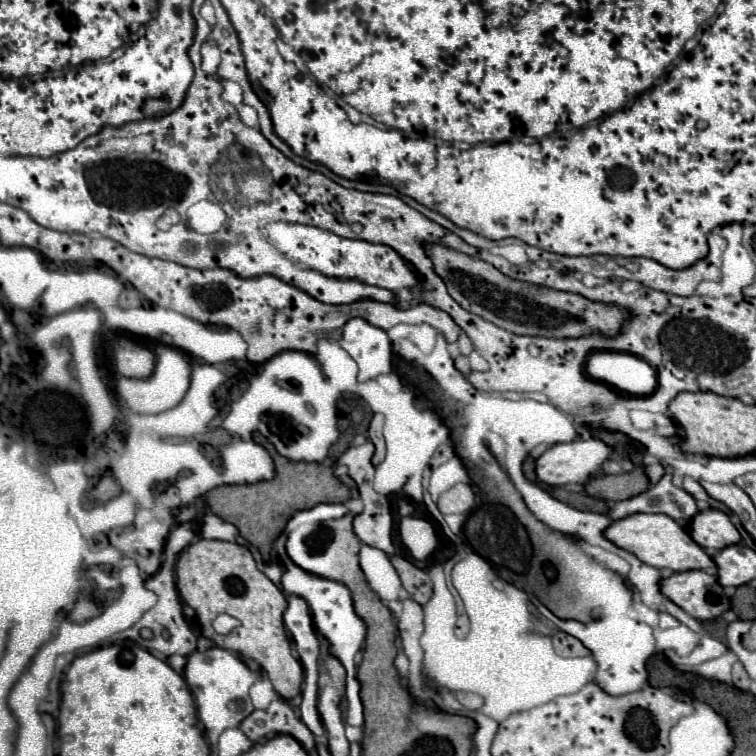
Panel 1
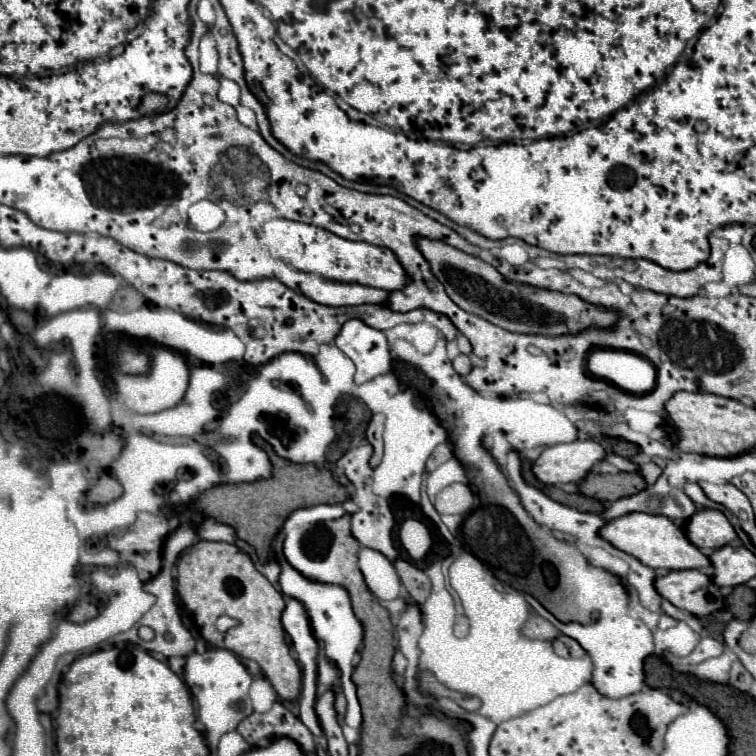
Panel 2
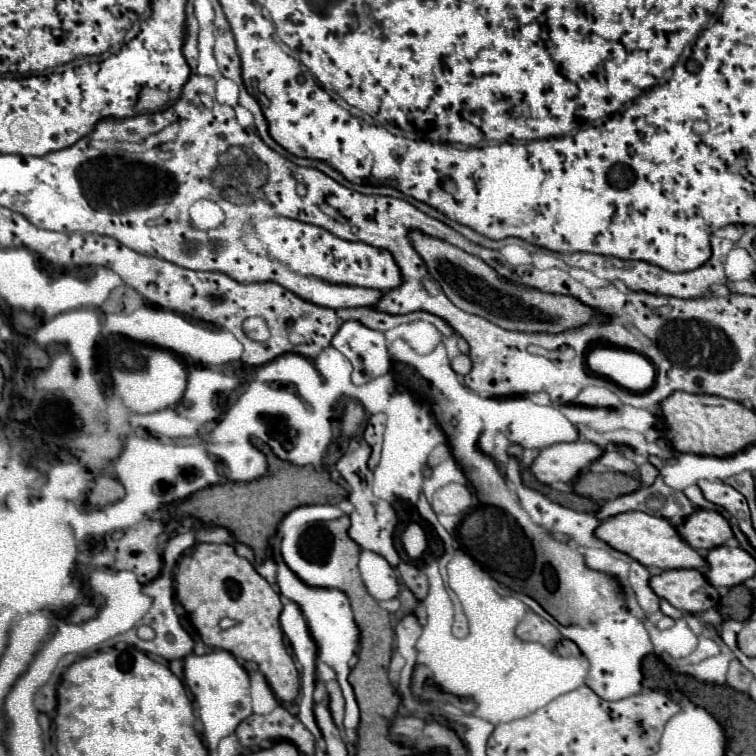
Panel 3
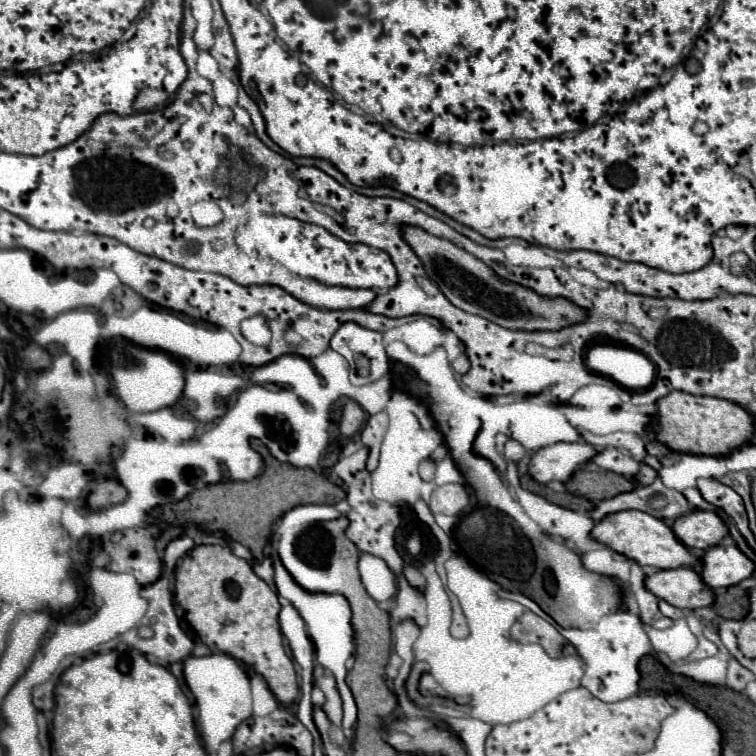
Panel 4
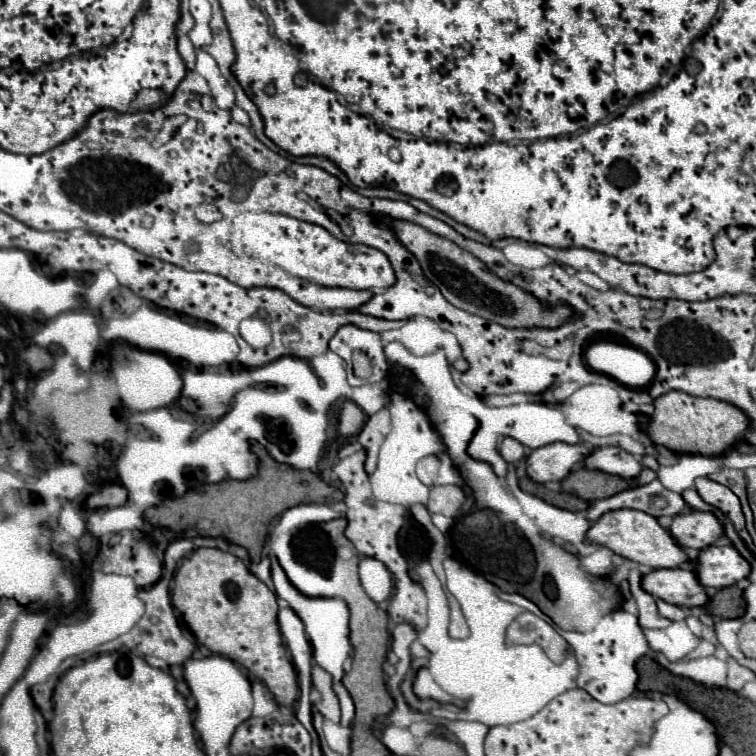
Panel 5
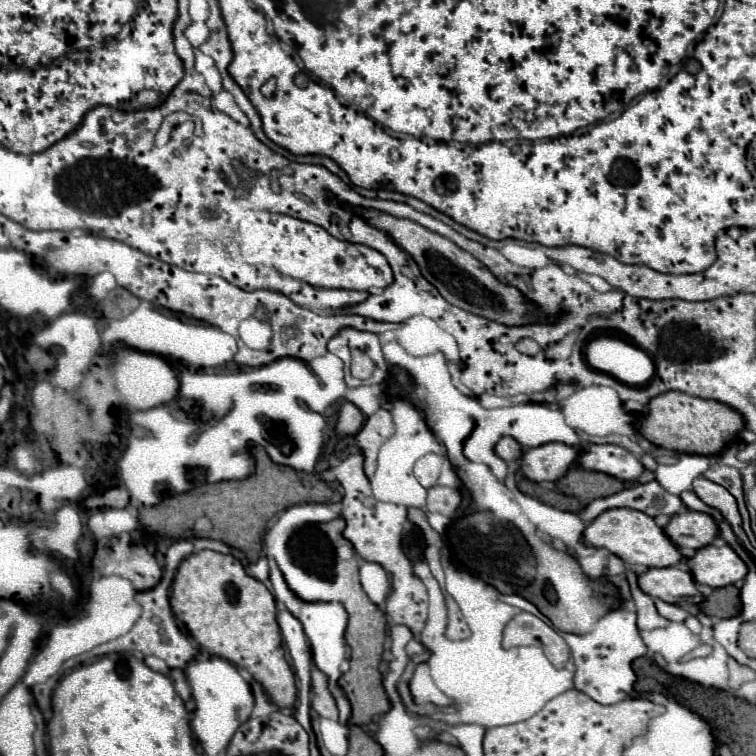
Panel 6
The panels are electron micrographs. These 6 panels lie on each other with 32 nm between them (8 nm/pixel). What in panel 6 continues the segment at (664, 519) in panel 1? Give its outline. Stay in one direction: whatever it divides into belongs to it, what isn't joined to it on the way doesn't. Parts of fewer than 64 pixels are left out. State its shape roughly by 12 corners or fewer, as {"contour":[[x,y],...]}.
{"contour":[[602,512],[584,544],[646,568],[678,566],[682,552],[652,516]]}

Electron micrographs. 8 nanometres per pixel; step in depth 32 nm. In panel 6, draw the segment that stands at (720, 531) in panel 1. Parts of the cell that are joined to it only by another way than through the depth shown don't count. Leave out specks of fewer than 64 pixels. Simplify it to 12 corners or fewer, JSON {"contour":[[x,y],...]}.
{"contour":[[692,510],[664,530],[678,548],[700,550],[720,530],[712,516]]}

